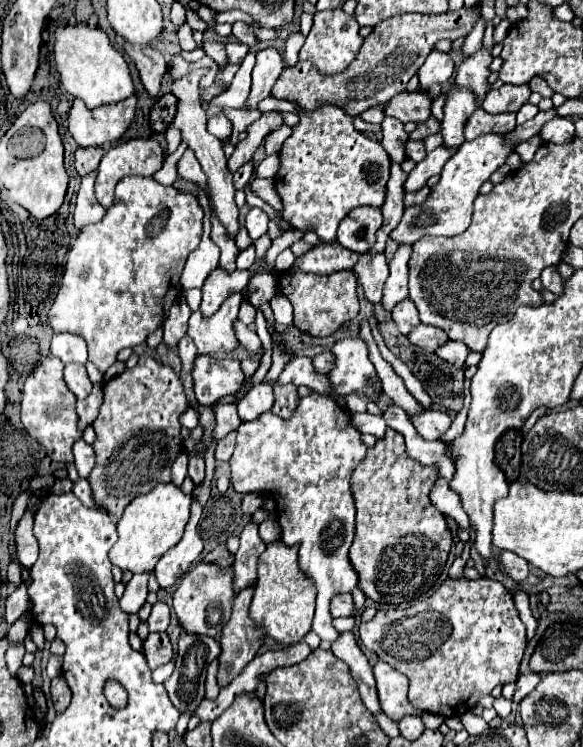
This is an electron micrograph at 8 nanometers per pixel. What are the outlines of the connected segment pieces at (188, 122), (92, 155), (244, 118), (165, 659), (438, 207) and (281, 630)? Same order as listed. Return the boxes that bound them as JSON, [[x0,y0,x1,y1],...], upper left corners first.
[[173,69,241,239],[75,147,103,177],[223,108,262,145],[143,633,173,669],[391,133,517,245],[249,541,315,645]]

